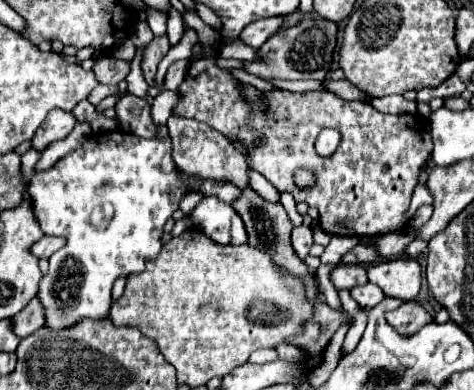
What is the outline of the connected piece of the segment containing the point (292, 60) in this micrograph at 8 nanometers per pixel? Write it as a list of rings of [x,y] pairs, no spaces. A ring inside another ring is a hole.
[[[307,17],[295,27],[281,29],[259,49],[257,59],[243,61],[243,69],[261,79],[325,79],[331,69],[331,53],[337,43],[337,23],[329,19]]]

